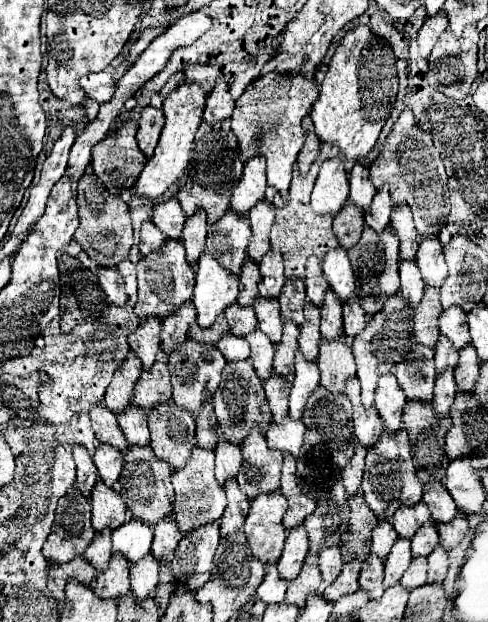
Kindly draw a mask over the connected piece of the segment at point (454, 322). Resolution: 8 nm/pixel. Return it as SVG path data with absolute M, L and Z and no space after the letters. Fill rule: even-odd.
M451 306L439 316L439 332L441 336L447 336L451 340L455 350L461 350L471 342L467 328L467 314L459 306Z

